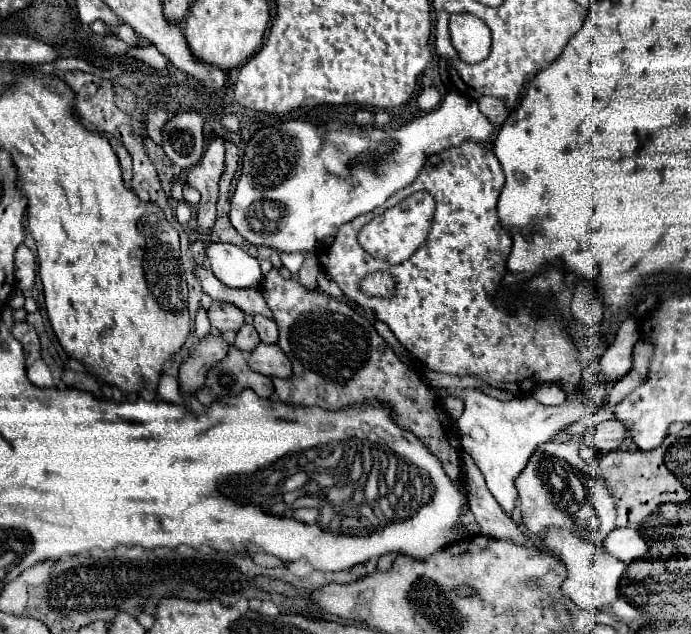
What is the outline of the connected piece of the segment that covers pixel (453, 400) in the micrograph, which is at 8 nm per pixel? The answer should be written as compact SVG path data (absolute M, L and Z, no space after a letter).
M447 397L443 401L443 407L445 407L447 415L451 415L451 419L457 419L463 413L463 401L459 401L457 397Z

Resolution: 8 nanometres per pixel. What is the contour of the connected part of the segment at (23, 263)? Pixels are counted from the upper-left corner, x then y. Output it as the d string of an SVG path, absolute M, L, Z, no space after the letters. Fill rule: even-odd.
M21 245L15 253L15 277L21 291L31 289L35 285L35 255L27 245Z

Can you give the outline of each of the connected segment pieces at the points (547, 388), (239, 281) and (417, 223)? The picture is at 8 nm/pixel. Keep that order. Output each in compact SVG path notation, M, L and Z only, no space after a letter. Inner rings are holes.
M549 383L535 389L533 397L543 405L561 405L565 401L565 393L561 391L561 387L559 385L549 385Z
M211 243L207 247L209 269L229 287L259 287L259 261L231 243Z
M415 193L405 201L401 201L399 205L385 211L383 215L375 217L369 225L365 225L363 231L359 233L359 243L363 245L365 251L369 251L375 257L387 259L389 263L403 263L423 245L423 241L427 241L433 223L433 211L435 211L435 203L431 195Z

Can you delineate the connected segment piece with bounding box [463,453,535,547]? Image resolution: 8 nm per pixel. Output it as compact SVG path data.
M463 453L463 469L465 469L465 489L467 489L467 499L469 499L469 507L471 513L475 515L477 523L481 525L481 533L485 537L495 537L495 539L513 539L519 545L527 545L527 547L535 547L531 539L527 539L519 527L511 521L511 517L507 517L501 509L499 503L495 501L495 497L489 493L483 473L479 473L477 465L473 463L473 459Z

